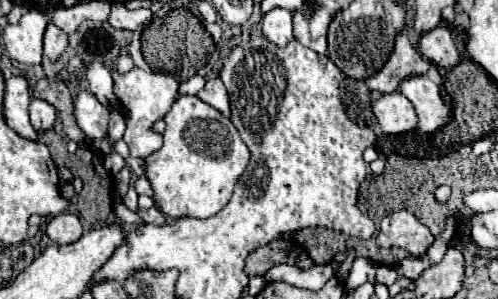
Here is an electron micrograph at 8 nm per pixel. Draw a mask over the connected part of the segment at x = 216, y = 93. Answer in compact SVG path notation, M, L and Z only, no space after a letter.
M209 78L205 88L197 92L197 96L207 102L209 106L217 108L219 112L223 112L225 116L229 116L229 96L227 96L227 90L223 86L223 82L219 78Z

